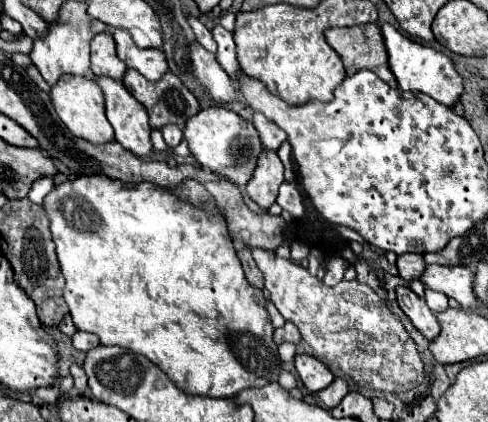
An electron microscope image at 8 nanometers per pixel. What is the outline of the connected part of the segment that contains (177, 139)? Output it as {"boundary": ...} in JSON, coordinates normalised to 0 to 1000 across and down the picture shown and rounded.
{"boundary":[[[342,296],[342,301],[330,306],[330,315],[334,315],[338,339],[342,339],[350,353],[359,353],[359,348],[371,339],[371,329],[375,329],[375,315],[371,315],[371,306],[367,306],[363,296]]]}

